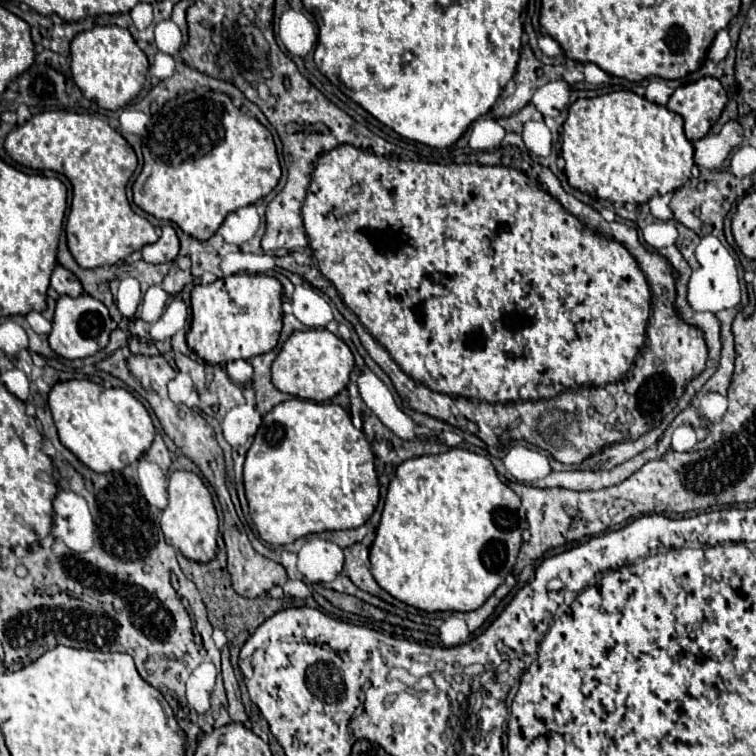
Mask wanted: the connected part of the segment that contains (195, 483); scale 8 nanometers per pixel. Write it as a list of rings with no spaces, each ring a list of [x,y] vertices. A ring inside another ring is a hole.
[[[174,471],[168,481],[168,507],[162,511],[160,527],[168,545],[180,549],[180,553],[196,563],[208,563],[216,557],[218,545],[218,515],[212,503],[212,495],[202,479],[190,471]]]

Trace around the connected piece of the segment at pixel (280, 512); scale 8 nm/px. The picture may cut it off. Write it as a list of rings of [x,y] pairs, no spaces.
[[[292,397],[280,405],[276,405],[270,413],[266,413],[262,417],[262,425],[258,429],[258,433],[254,435],[254,443],[246,453],[246,461],[244,461],[244,487],[246,487],[246,499],[248,499],[248,509],[250,509],[250,517],[260,533],[260,537],[270,543],[270,545],[286,545],[286,543],[294,543],[300,537],[306,537],[310,533],[320,533],[320,531],[332,531],[332,529],[354,529],[364,525],[370,515],[374,513],[376,505],[378,505],[378,475],[374,469],[374,453],[370,449],[370,443],[366,441],[364,433],[360,429],[356,429],[352,425],[350,415],[334,403],[316,403],[316,401],[304,401],[298,397]]]

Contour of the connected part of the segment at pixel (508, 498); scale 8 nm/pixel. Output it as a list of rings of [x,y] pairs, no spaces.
[[[454,447],[446,453],[422,455],[422,457],[408,459],[396,469],[396,477],[388,485],[388,495],[386,495],[386,505],[384,505],[384,511],[382,511],[382,519],[380,519],[380,525],[376,529],[376,539],[370,547],[372,575],[384,591],[388,591],[392,597],[396,597],[396,599],[400,599],[400,601],[404,601],[404,603],[408,603],[416,609],[422,609],[422,611],[474,611],[474,609],[482,607],[484,601],[504,583],[506,575],[512,571],[512,567],[516,563],[518,549],[522,545],[518,509],[520,509],[518,495],[498,477],[498,473],[496,473],[496,469],[494,469],[494,465],[490,463],[488,457],[482,457],[478,453]]]

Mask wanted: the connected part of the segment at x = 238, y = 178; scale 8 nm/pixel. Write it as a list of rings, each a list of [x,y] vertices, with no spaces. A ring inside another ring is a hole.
[[[198,89],[166,101],[162,109],[152,115],[148,135],[142,141],[142,153],[144,167],[132,185],[134,203],[158,219],[176,223],[186,235],[198,241],[210,239],[228,213],[266,197],[280,181],[280,163],[270,131],[254,117],[242,113],[232,99],[220,91]]]

